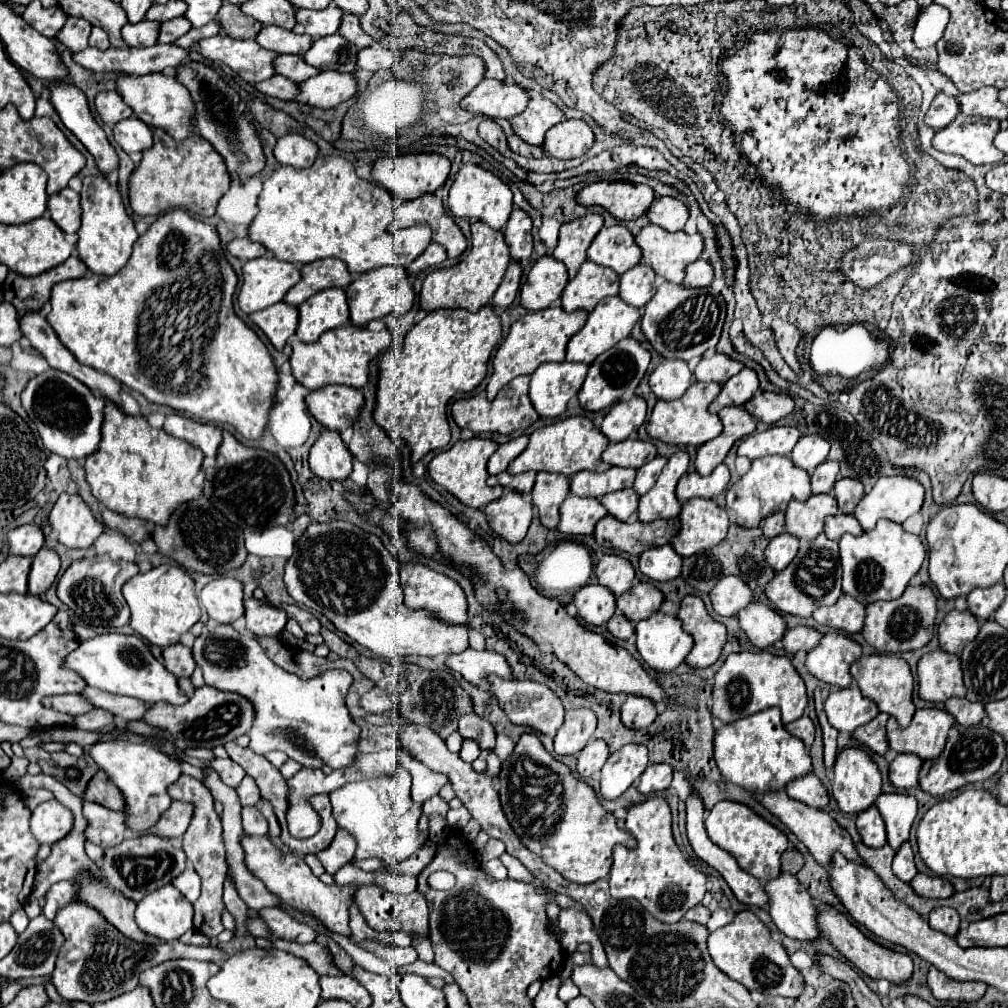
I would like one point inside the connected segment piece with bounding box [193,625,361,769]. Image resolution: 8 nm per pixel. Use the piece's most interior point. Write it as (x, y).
(307, 719)

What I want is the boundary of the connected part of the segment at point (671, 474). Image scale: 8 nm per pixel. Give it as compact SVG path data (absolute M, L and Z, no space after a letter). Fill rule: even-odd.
M677 451L673 457L669 457L669 463L663 467L655 487L639 497L639 509L637 519L643 523L655 521L655 519L671 519L677 517L681 511L681 503L675 497L677 481L687 473L689 455L687 451Z

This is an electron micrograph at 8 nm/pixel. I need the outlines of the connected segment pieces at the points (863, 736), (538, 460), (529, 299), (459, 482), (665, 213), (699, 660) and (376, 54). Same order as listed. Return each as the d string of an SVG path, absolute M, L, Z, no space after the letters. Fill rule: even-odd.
M879 713L873 721L869 721L867 725L861 725L861 729L853 731L851 737L855 741L859 741L861 745L865 745L867 749L871 749L873 753L885 755L887 751L887 737L885 737L885 723L887 723L887 715Z
M569 417L555 421L553 425L539 427L531 437L527 449L507 467L511 475L525 473L525 471L551 471L561 473L565 477L573 477L579 471L597 471L597 467L603 463L601 453L607 449L609 441L607 437L587 419L587 417Z
M543 255L535 261L521 287L521 305L527 311L541 311L559 303L567 281L569 275L565 265L549 255Z
M473 437L469 441L457 441L449 451L443 451L439 455L433 457L433 461L429 463L427 471L429 471L429 477L441 485L443 489L447 489L451 495L455 495L463 505L467 507L475 507L475 509L481 509L485 505L489 505L491 501L499 499L503 489L501 487L487 487L487 461L489 457L497 451L497 443L495 441L489 441L489 439L479 439L479 437Z
M659 197L651 203L647 217L653 225L667 231L681 231L689 219L689 211L683 201L673 197Z
M687 595L681 601L677 617L679 617L685 633L689 633L695 641L685 663L689 667L699 667L699 669L713 665L717 661L717 657L721 655L721 649L727 641L725 625L721 625L709 617L701 597L697 597L697 595Z
M373 45L357 53L357 67L367 71L389 69L395 61L399 61L399 57L401 57L401 51L389 51L389 49L383 49L381 45Z

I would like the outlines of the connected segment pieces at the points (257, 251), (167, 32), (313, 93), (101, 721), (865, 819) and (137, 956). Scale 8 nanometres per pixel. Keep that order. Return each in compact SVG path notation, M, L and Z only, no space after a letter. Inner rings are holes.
M233 239L227 243L227 251L241 261L249 261L265 255L267 249L261 243L253 243L251 239Z
M175 17L173 21L163 21L157 43L173 43L181 35L185 35L189 29L191 29L191 23L185 21L185 17Z
M321 71L315 77L299 83L299 93L293 101L309 103L319 109L333 109L355 95L355 79L349 73Z
M91 709L89 713L81 715L81 717L73 717L75 719L75 727L77 729L85 729L85 731L95 731L99 727L105 727L109 723L113 723L113 715L105 709Z
M869 807L867 811L863 811L861 815L857 815L857 831L861 835L861 841L867 847L883 847L887 843L887 835L885 835L885 823L881 819L881 813L877 811L877 807Z
M71 901L67 907L63 907L55 917L57 929L61 929L65 943L61 947L61 953L57 957L55 971L51 973L51 983L55 985L57 993L65 1001L85 1001L89 1005L109 1001L113 997L119 997L139 985L139 973L141 969L155 967L167 959L199 959L199 961L215 961L221 963L223 953L215 947L195 947L181 941L169 941L169 943L133 943L125 935L121 935L113 925L105 921L95 909L89 909L87 905L79 901ZM65 951L75 953L75 961L65 961Z

